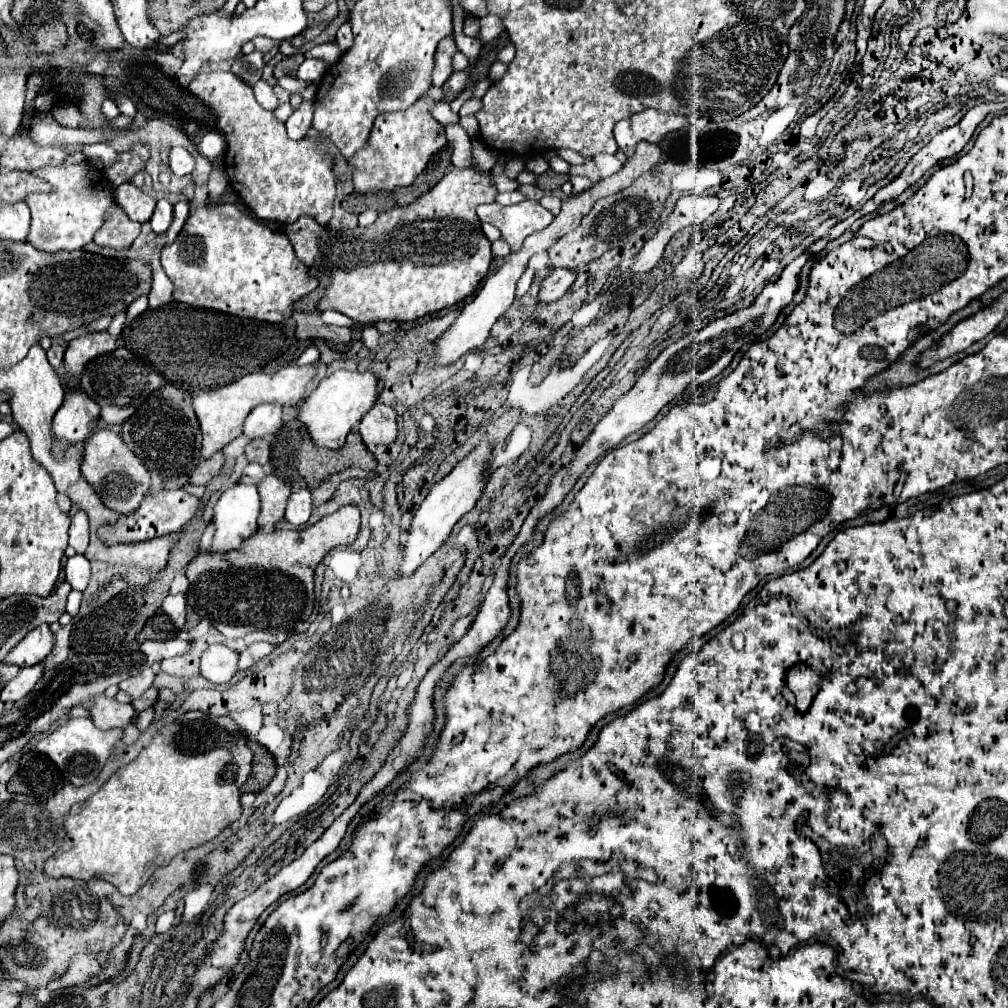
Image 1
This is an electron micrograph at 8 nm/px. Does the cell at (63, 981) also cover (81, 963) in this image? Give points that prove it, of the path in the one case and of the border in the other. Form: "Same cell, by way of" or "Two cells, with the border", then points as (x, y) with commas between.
Same cell, by way of (75, 973)

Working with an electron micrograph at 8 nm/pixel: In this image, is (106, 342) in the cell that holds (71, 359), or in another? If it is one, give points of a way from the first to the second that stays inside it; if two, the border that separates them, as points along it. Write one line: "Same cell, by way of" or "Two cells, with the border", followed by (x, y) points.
Same cell, by way of (93, 349)

